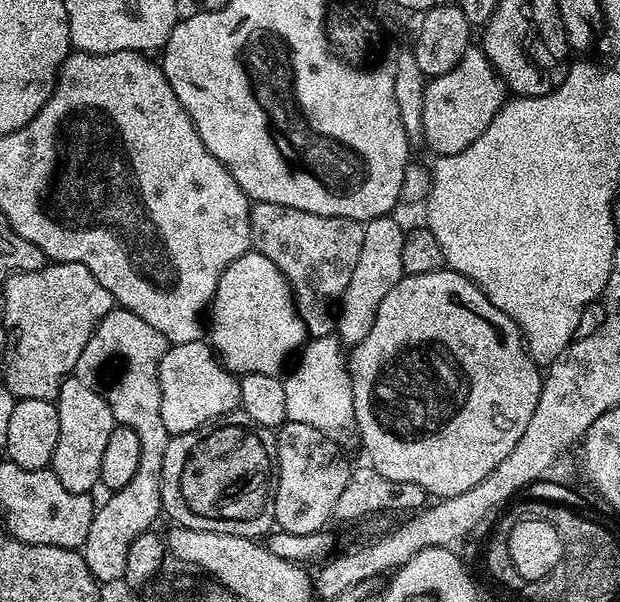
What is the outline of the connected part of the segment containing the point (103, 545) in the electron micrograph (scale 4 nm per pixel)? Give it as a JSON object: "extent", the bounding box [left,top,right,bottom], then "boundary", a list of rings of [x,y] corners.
{"extent":[75,309,170,585],"boundary":[[[114,309],[102,317],[90,341],[86,341],[86,349],[82,349],[82,357],[75,369],[75,374],[88,382],[110,405],[117,424],[134,429],[142,445],[142,457],[138,460],[138,470],[134,472],[133,479],[122,485],[122,489],[111,492],[108,500],[97,506],[94,521],[90,521],[90,533],[86,533],[82,554],[90,573],[100,585],[125,578],[130,545],[162,515],[160,478],[170,436],[162,422],[160,359],[169,346],[168,339],[162,337],[154,325],[142,321],[142,317],[134,313]]]}

